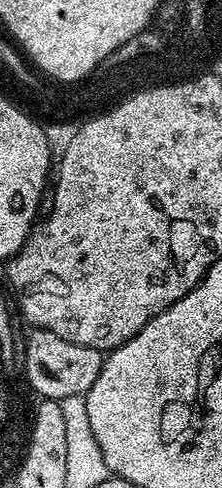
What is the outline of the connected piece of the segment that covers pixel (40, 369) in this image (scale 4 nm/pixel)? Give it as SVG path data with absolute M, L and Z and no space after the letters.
M32 329L30 333L27 338L27 382L40 394L38 397L60 400L69 396L86 396L101 372L104 351L61 340L61 336L48 330Z

